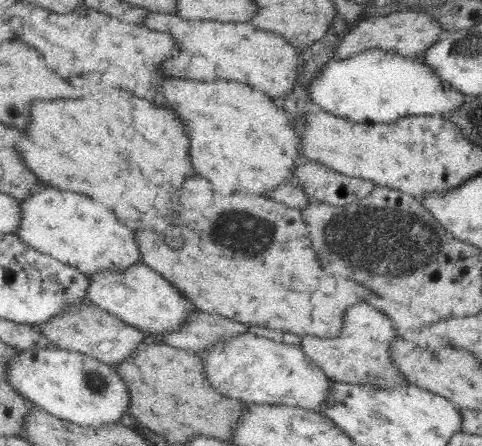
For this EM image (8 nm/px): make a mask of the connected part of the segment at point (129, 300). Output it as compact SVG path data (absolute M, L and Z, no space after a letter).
M145 263L135 264L125 270L100 270L88 277L91 278L87 290L88 302L114 314L136 329L151 332L157 337L165 330L178 330L186 324L194 310L199 311L174 283Z

